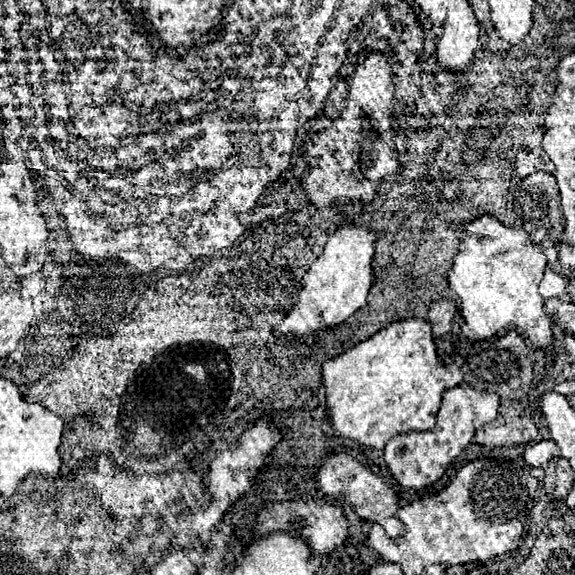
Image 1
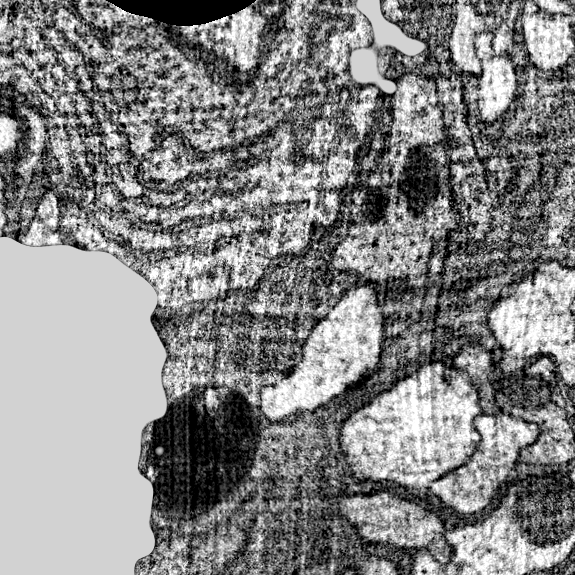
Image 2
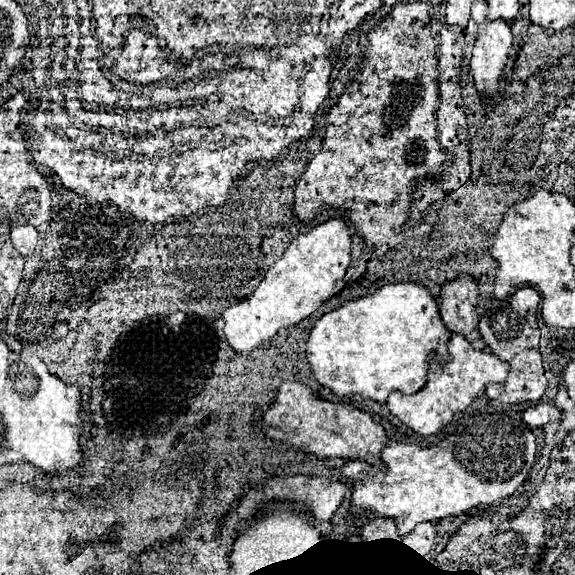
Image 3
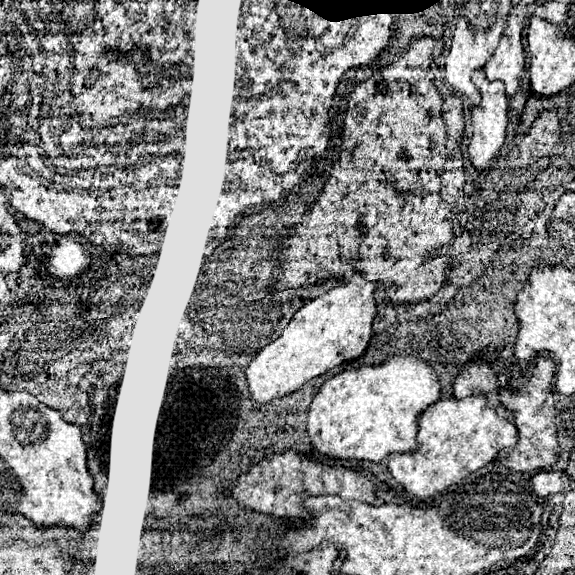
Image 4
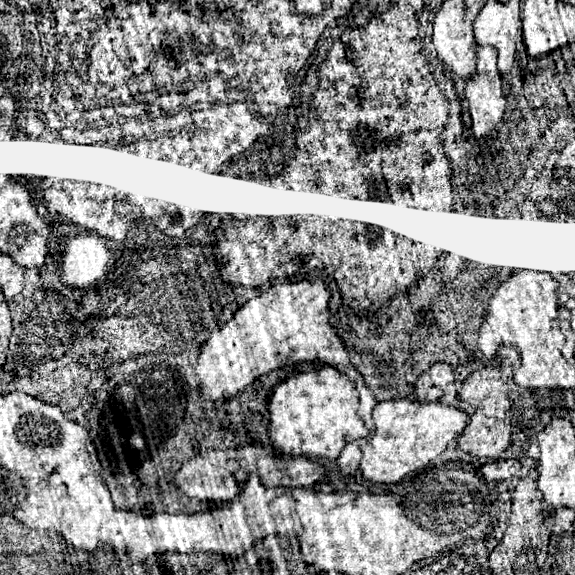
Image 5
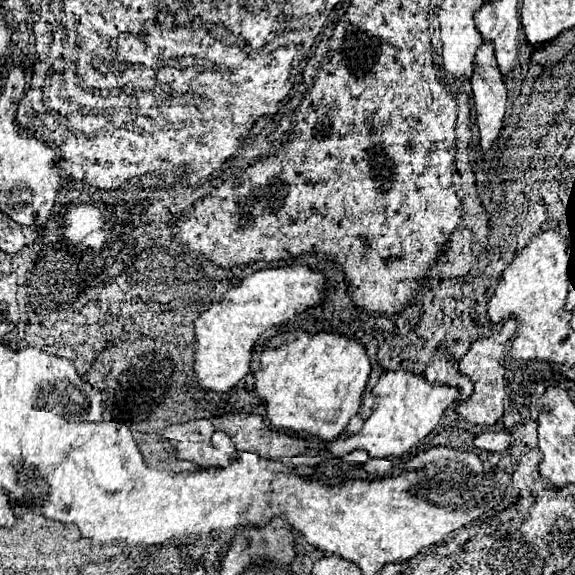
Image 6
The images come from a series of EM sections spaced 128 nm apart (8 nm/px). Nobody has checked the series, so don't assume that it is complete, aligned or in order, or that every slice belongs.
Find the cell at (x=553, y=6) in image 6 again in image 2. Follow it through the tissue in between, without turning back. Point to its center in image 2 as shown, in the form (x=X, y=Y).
(x=550, y=41)

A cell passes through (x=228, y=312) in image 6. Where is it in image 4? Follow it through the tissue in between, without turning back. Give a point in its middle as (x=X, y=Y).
(x=336, y=328)

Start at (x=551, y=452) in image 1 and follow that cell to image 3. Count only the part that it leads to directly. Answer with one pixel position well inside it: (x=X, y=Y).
(x=538, y=416)

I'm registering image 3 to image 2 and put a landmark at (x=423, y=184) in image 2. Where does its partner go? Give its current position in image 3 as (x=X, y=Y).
(x=400, y=114)

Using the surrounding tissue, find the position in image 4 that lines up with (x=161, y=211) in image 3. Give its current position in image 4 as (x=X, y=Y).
(x=128, y=260)

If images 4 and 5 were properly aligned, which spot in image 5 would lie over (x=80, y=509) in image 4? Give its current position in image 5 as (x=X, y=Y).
(x=78, y=505)

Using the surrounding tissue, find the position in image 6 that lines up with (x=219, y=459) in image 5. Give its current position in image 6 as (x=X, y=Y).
(x=223, y=427)

